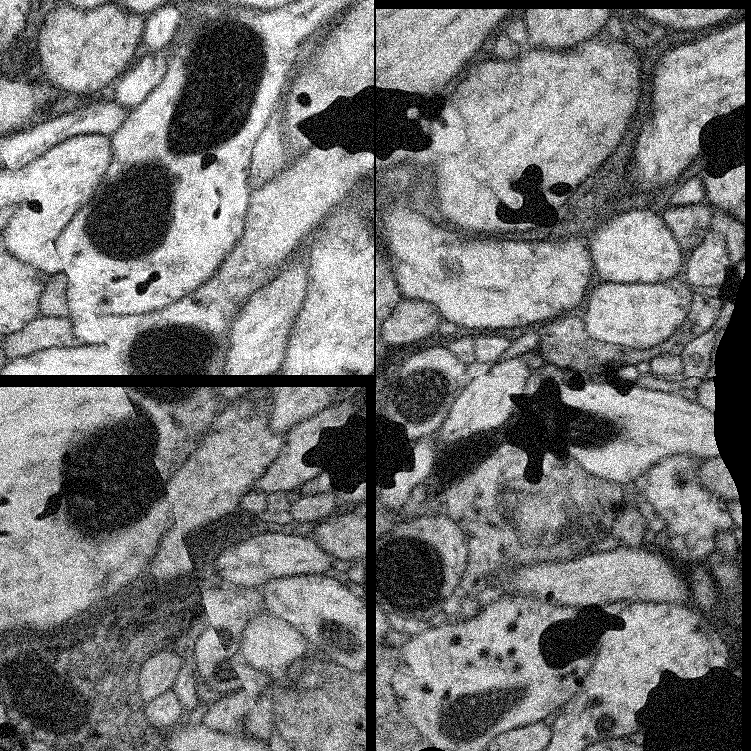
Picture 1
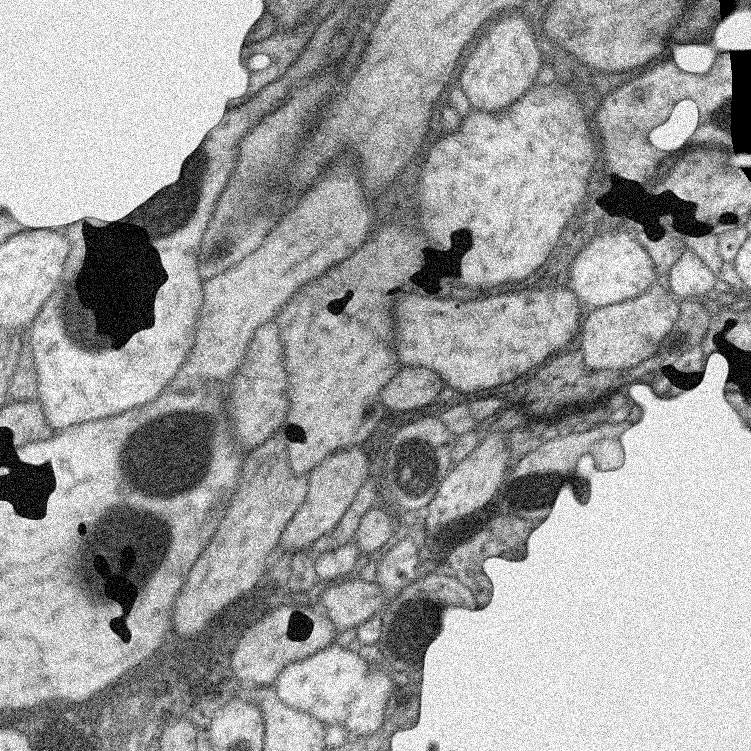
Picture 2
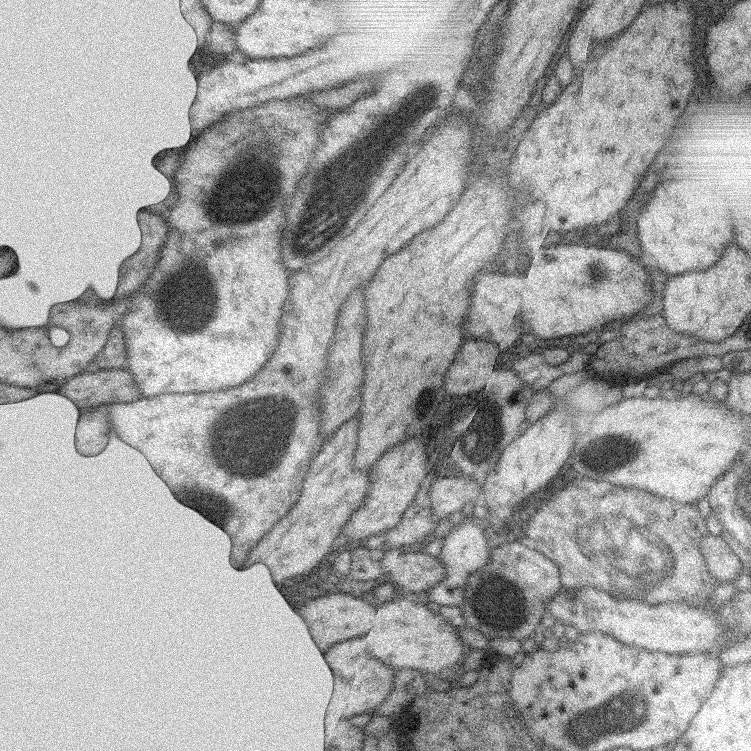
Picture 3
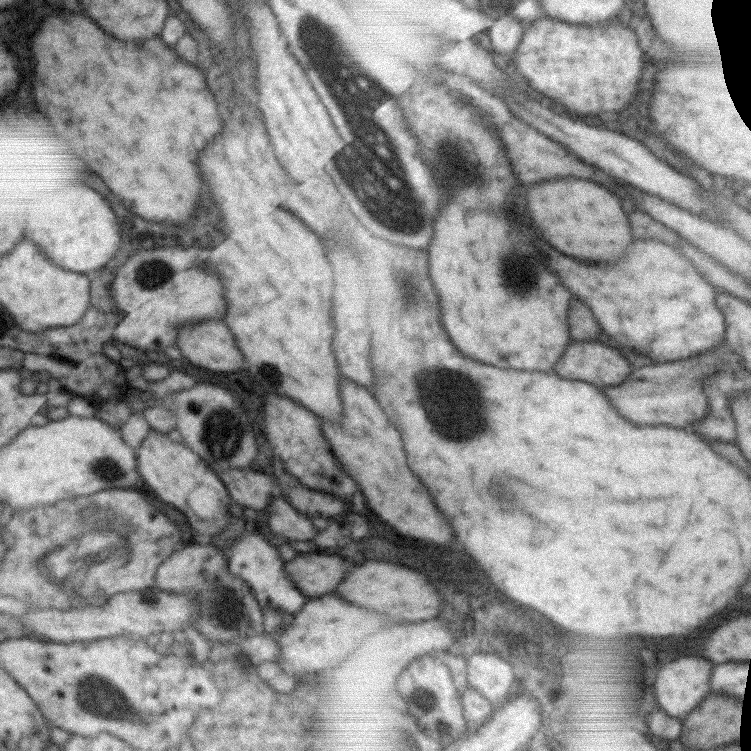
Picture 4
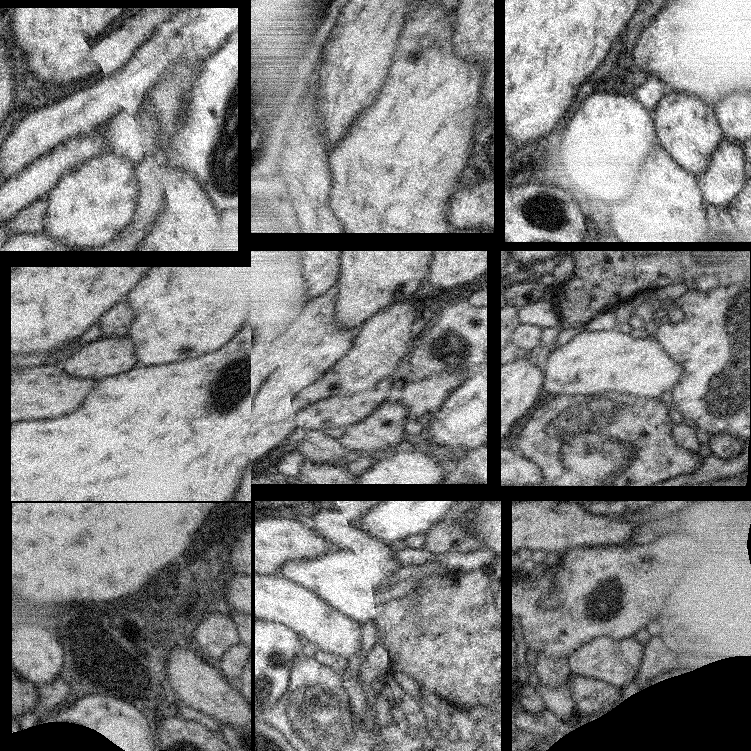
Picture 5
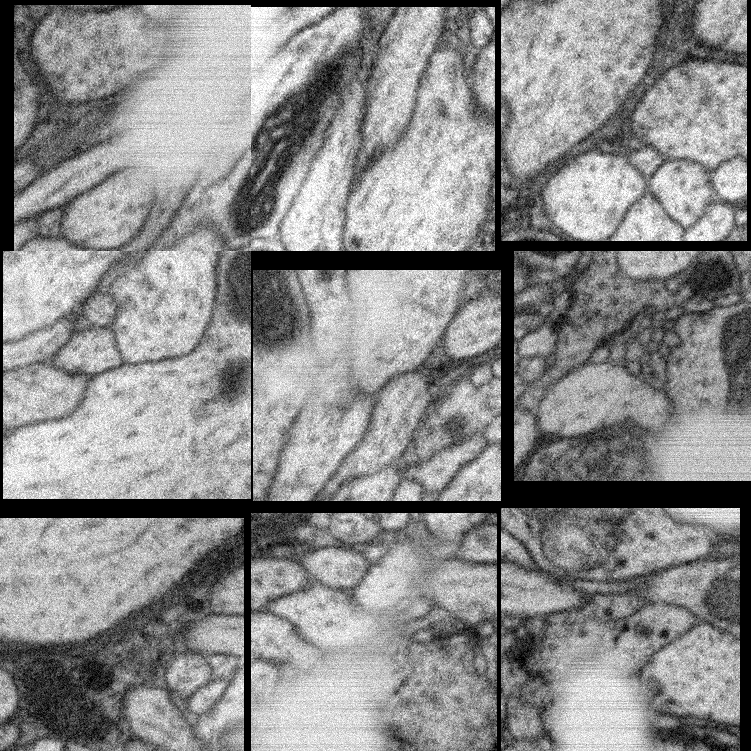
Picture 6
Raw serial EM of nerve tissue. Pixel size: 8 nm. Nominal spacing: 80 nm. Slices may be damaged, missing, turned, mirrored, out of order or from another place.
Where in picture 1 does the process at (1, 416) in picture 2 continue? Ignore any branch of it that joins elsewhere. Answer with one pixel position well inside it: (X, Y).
(49, 332)

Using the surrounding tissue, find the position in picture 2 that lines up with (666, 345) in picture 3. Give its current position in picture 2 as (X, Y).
(583, 377)

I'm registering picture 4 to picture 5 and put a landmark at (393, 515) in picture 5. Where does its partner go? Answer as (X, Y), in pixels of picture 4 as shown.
(289, 592)

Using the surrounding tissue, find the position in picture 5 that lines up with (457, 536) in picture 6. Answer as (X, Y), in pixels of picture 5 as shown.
(461, 458)

